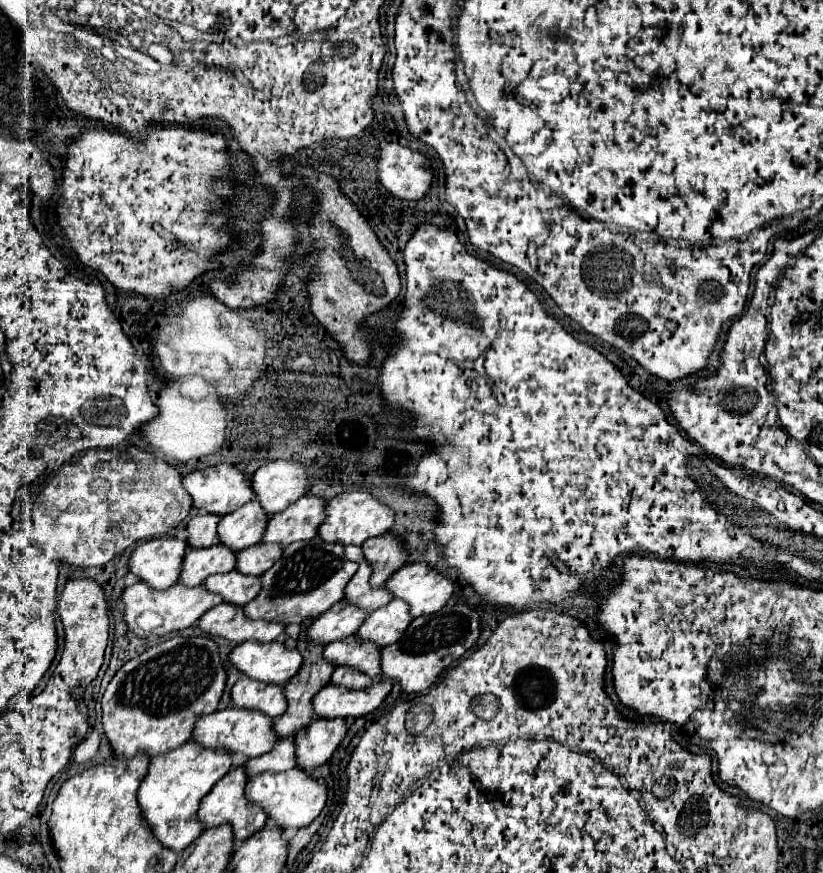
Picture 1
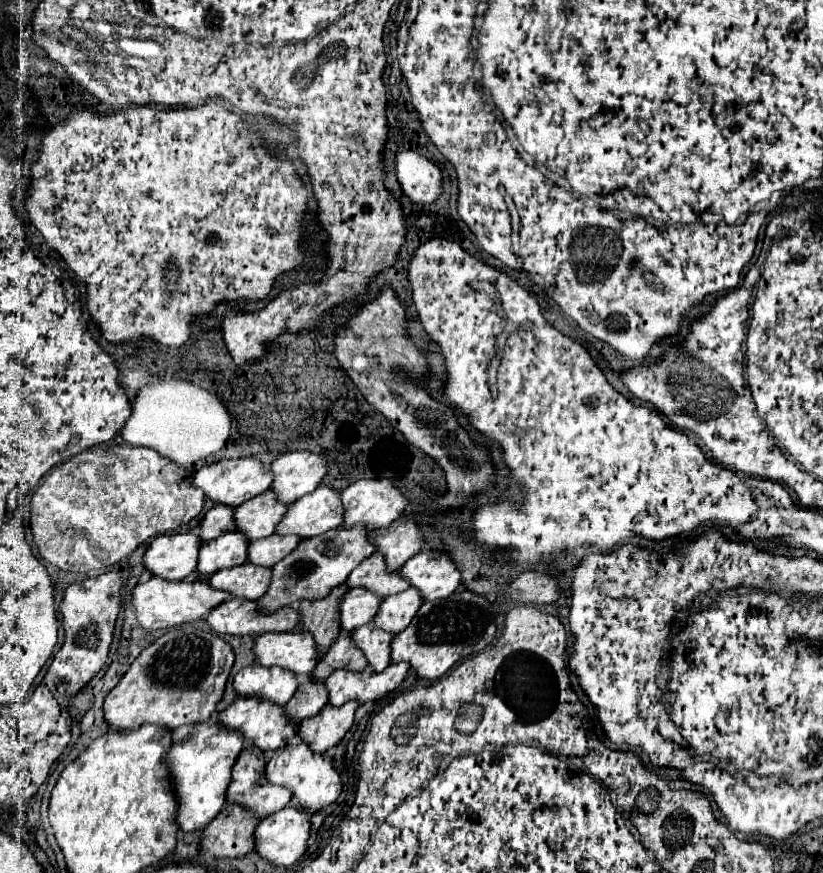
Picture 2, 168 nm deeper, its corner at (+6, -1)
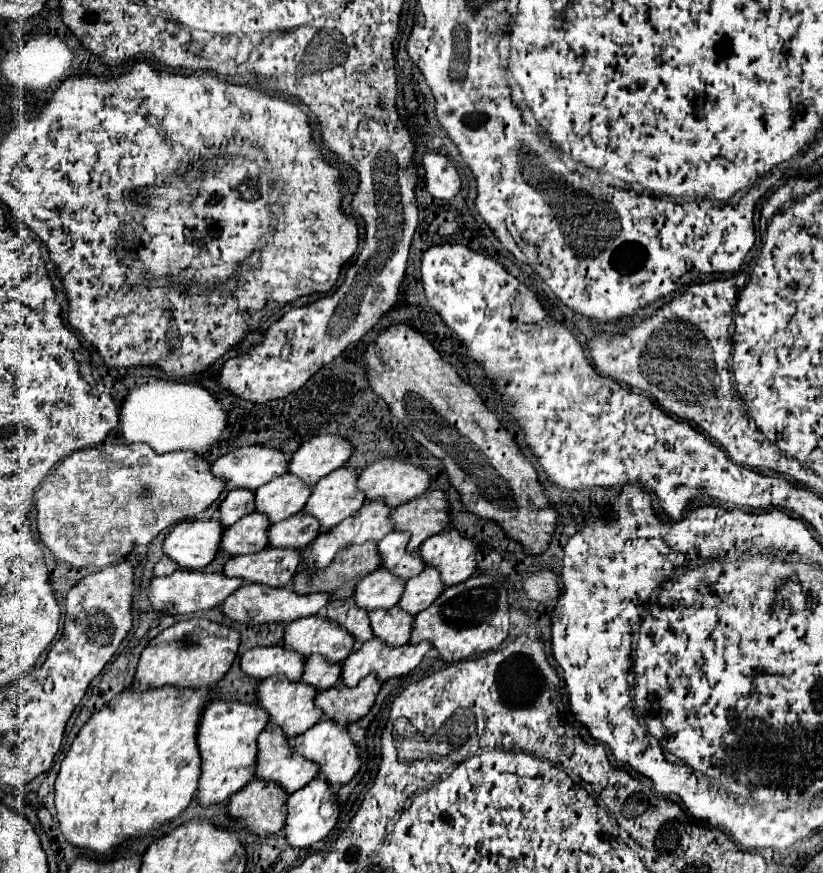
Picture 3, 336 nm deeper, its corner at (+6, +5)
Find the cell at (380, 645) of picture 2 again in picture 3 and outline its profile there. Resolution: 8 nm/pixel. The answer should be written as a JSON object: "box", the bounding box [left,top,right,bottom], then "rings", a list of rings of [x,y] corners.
{"box":[368,606,414,648],"rings":[[[396,606],[390,610],[372,610],[368,612],[370,626],[376,638],[380,638],[384,644],[398,648],[404,646],[410,638],[410,628],[414,616],[408,616],[406,612],[398,610]]]}

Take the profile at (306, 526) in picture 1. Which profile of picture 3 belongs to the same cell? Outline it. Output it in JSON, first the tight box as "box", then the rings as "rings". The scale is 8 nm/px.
{"box":[304,468,364,530],"rings":[[[338,468],[330,472],[312,488],[304,512],[314,516],[324,530],[334,528],[356,514],[364,504],[364,496],[356,488],[356,478],[358,474],[354,468]]]}

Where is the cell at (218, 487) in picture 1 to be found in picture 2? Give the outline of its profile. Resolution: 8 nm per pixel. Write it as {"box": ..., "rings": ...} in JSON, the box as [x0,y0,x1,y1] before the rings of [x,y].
{"box":[194,458,274,508],"rings":[[[258,458],[220,460],[220,462],[214,462],[210,466],[202,466],[194,474],[194,486],[202,488],[214,504],[228,504],[234,508],[240,506],[242,502],[262,494],[264,490],[268,490],[272,486],[272,480],[274,480],[274,476],[272,476],[270,468],[266,468]]]}

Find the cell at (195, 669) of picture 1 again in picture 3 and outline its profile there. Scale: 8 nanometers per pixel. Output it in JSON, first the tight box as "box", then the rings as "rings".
{"box":[130,618,240,692],"rings":[[[190,618],[176,622],[174,626],[160,632],[154,640],[150,640],[150,644],[142,650],[130,690],[148,692],[154,688],[162,688],[166,684],[176,684],[178,688],[190,690],[204,686],[212,688],[230,670],[238,652],[238,644],[240,644],[238,632],[214,624],[210,620]]]}

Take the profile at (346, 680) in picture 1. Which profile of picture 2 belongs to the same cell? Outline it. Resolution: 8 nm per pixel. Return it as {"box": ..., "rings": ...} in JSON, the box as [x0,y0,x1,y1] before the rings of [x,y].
{"box":[324,630,368,670],"rings":[[[340,630],[338,638],[334,640],[334,646],[330,646],[330,650],[326,652],[324,662],[330,664],[334,670],[362,670],[368,664],[362,650],[358,650],[354,642],[350,642],[348,630]]]}

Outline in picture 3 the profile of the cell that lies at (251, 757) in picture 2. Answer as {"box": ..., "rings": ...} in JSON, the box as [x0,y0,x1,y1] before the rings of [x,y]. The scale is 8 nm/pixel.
{"box":[254,728,316,794],"rings":[[[268,728],[258,736],[254,778],[276,782],[286,794],[292,794],[314,780],[316,772],[314,764],[290,752],[290,742],[276,728]]]}

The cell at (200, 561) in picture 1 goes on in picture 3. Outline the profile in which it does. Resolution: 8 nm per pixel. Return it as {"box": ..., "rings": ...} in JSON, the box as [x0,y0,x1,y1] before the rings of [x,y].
{"box":[218,512,266,556],"rings":[[[252,512],[240,518],[234,526],[224,528],[218,552],[240,556],[240,554],[254,554],[266,548],[266,516],[260,512]]]}

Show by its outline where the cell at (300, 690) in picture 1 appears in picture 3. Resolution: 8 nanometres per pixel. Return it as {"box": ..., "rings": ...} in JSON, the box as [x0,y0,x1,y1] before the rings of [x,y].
{"box":[292,544,378,600],"rings":[[[376,544],[346,548],[346,552],[340,552],[338,560],[334,560],[334,564],[326,568],[326,572],[318,572],[318,576],[302,576],[302,572],[298,572],[294,576],[292,590],[296,594],[324,592],[330,596],[330,600],[346,600],[354,596],[358,580],[374,572],[376,568],[378,568]]]}

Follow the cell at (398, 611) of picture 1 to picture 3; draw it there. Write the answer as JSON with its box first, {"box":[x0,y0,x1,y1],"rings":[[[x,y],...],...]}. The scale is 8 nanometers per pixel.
{"box":[396,568,444,616],"rings":[[[424,568],[420,572],[420,576],[416,576],[414,580],[408,580],[404,584],[404,592],[396,606],[402,612],[416,616],[424,608],[428,608],[440,596],[442,590],[444,590],[444,584],[442,584],[438,572],[434,572],[434,568]]]}

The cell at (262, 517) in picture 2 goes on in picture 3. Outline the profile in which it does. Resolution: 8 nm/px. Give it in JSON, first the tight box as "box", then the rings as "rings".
{"box":[256,474,310,524],"rings":[[[282,474],[256,490],[256,512],[266,514],[270,524],[300,512],[310,496],[310,486],[296,476]]]}

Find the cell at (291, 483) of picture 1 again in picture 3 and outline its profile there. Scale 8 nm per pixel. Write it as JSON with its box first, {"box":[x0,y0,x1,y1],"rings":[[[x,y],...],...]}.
{"box":[288,436,352,486],"rings":[[[314,436],[304,442],[288,464],[288,472],[300,478],[304,484],[314,486],[320,478],[344,466],[352,454],[352,444],[340,436]]]}

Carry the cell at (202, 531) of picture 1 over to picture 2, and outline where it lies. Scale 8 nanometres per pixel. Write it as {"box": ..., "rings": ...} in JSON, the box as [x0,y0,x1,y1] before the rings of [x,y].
{"box":[198,504,234,542],"rings":[[[216,504],[206,512],[206,516],[198,528],[198,534],[202,534],[202,540],[208,542],[208,540],[214,540],[220,534],[232,532],[232,530],[234,530],[234,508]]]}

